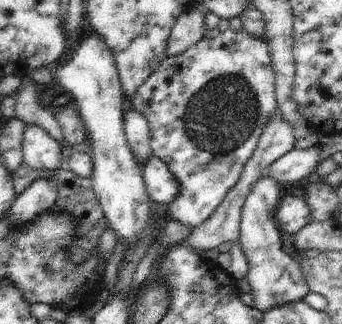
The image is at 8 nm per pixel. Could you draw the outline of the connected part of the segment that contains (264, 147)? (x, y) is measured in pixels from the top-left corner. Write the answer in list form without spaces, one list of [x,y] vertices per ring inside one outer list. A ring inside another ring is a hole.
[[[274,112],[274,116],[268,120],[268,124],[264,126],[262,134],[260,134],[260,140],[258,140],[258,146],[254,150],[254,154],[248,158],[244,170],[242,170],[242,176],[240,180],[236,182],[236,186],[226,194],[226,198],[222,200],[222,204],[214,210],[214,214],[202,222],[198,228],[192,228],[192,232],[184,238],[184,242],[180,246],[192,250],[192,252],[206,252],[206,250],[212,250],[212,248],[218,248],[220,244],[224,242],[238,242],[240,238],[240,214],[242,214],[242,206],[244,206],[244,200],[246,196],[250,194],[254,182],[260,180],[260,176],[266,172],[266,168],[276,162],[280,156],[284,156],[286,152],[294,150],[296,146],[296,138],[294,138],[294,130],[292,130],[292,124],[288,120],[282,118],[282,112]]]

